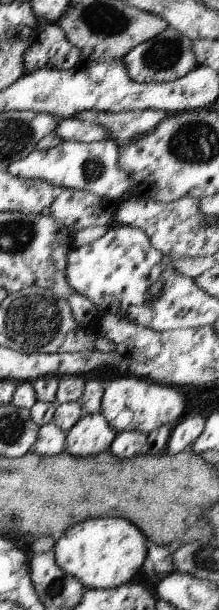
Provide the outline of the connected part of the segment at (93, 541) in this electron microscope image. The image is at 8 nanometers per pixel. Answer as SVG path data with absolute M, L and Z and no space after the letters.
M100 517L86 519L80 524L74 524L56 540L51 548L54 552L56 566L61 568L64 575L71 576L80 582L85 589L111 589L128 583L141 570L142 562L146 558L146 538L136 525L123 518Z

